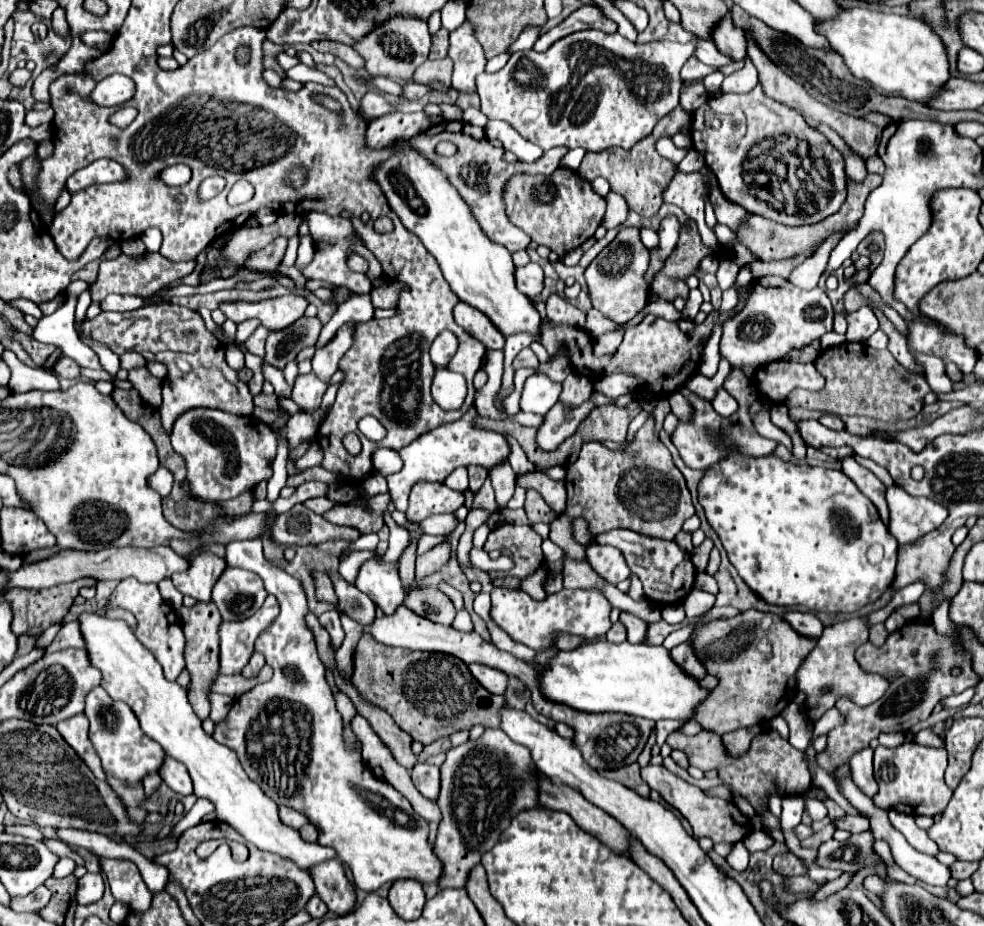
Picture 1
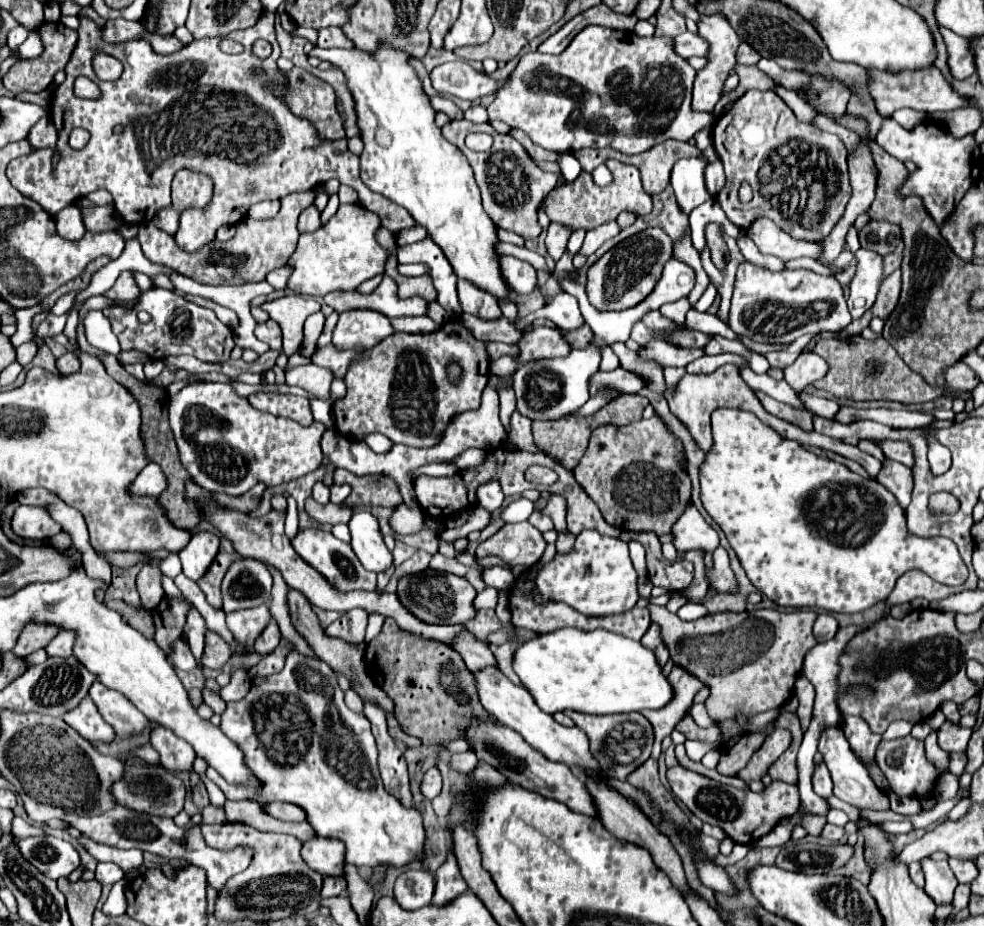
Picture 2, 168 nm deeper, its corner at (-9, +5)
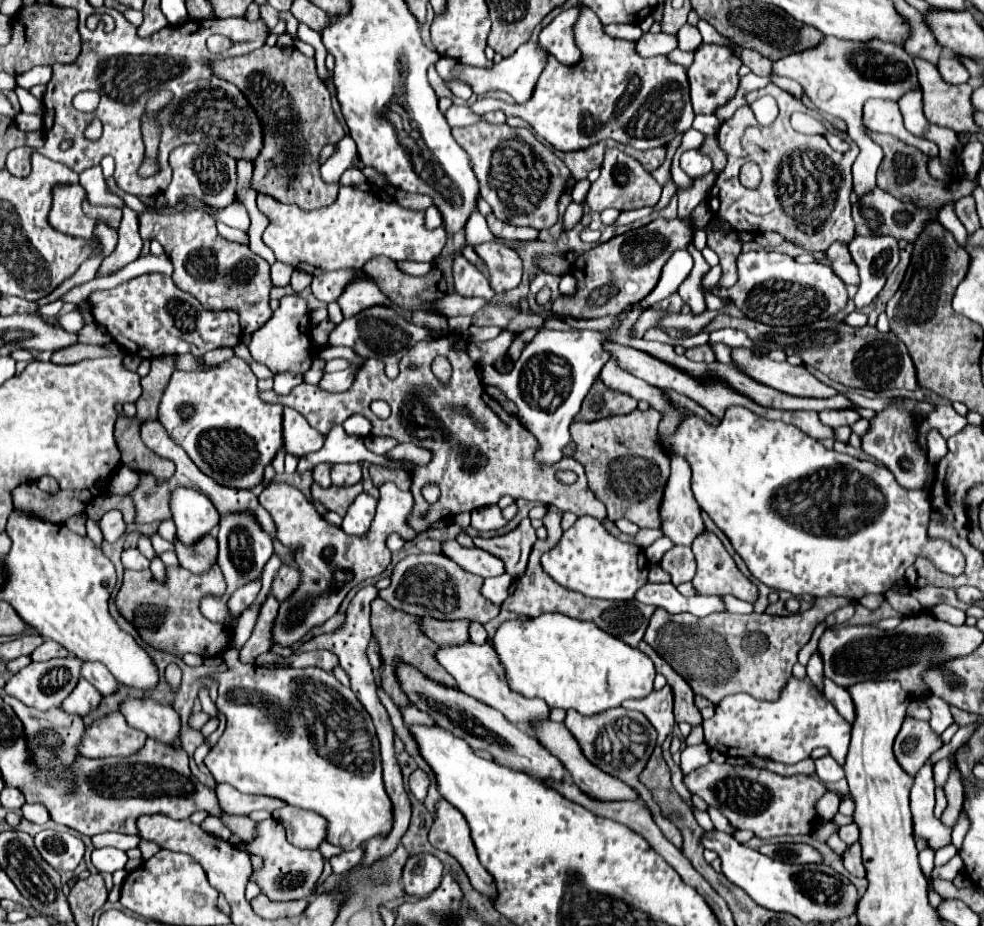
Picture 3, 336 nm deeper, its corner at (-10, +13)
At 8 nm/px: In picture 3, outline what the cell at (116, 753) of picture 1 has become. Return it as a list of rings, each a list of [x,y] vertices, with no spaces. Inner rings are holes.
[[[83,663],[81,677],[87,679],[91,685],[95,685],[97,691],[103,697],[109,697],[109,695],[117,693],[117,681],[115,681],[115,677],[101,663]]]

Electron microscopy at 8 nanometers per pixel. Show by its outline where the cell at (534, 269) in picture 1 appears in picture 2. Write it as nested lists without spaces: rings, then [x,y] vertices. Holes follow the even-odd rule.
[[[500,257],[500,271],[514,295],[526,295],[536,287],[536,269],[516,257]]]

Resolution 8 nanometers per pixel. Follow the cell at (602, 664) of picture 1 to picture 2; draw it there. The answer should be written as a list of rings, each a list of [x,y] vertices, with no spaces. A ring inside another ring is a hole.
[[[562,627],[546,635],[536,635],[530,641],[524,641],[516,647],[512,657],[514,673],[520,677],[522,685],[530,691],[536,705],[554,715],[556,711],[580,711],[590,715],[610,715],[610,713],[630,713],[644,709],[660,709],[672,699],[672,687],[662,675],[658,661],[652,651],[642,647],[642,643],[626,639],[618,633],[604,629],[582,631],[578,627]]]

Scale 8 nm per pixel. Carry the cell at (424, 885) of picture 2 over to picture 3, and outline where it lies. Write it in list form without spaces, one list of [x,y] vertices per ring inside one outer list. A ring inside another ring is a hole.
[[[419,853],[407,859],[403,867],[403,889],[413,897],[431,895],[443,877],[443,863],[429,853]]]

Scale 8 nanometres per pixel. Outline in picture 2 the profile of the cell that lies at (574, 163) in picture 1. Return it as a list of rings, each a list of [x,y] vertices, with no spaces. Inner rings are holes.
[[[560,153],[558,165],[560,165],[560,169],[562,169],[564,177],[566,177],[566,179],[570,179],[570,181],[574,181],[574,179],[582,173],[580,163],[578,163],[578,159],[576,159],[572,153]]]

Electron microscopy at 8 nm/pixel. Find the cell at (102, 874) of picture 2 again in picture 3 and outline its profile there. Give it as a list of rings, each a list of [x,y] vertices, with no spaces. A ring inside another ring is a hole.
[[[95,849],[91,855],[93,865],[97,867],[99,873],[115,873],[117,869],[125,869],[127,855],[125,851],[119,849]]]

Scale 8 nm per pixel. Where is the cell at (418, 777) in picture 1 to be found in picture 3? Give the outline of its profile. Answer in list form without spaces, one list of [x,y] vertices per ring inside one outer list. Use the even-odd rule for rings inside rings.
[[[415,769],[409,777],[409,791],[419,799],[423,801],[425,795],[427,795],[427,789],[429,789],[429,775],[423,771],[423,769]]]

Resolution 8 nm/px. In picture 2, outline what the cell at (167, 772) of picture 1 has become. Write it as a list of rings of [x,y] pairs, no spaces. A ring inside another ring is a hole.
[[[162,725],[150,731],[150,745],[158,751],[160,763],[168,771],[188,771],[194,763],[194,749]]]

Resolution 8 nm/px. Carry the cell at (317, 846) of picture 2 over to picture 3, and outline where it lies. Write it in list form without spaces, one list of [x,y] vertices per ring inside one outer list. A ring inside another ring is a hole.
[[[283,807],[283,811],[275,811],[273,817],[287,829],[287,839],[299,849],[319,849],[319,845],[327,839],[327,821],[313,811],[303,811],[299,807]]]

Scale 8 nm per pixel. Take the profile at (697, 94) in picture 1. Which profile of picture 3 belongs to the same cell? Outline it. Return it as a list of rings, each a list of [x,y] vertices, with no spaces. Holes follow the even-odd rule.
[[[701,43],[695,49],[695,61],[687,69],[687,75],[689,75],[689,87],[691,87],[691,103],[693,103],[693,111],[697,115],[709,115],[717,107],[725,105],[729,99],[733,99],[733,95],[737,91],[737,85],[739,85],[737,71],[743,65],[733,47],[735,45]]]

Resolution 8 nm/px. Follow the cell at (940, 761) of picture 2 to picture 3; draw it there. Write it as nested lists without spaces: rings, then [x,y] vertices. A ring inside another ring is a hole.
[[[931,759],[915,775],[915,783],[911,789],[911,813],[913,825],[919,837],[929,841],[929,847],[939,849],[951,841],[951,829],[933,813],[935,809],[935,779],[933,779],[933,763]]]

